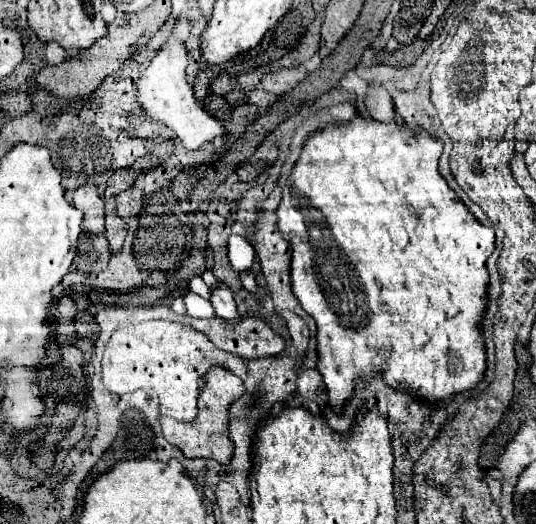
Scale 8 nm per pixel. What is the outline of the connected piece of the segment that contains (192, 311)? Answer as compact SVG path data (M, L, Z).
M187 292L183 300L185 300L185 306L187 306L187 314L193 316L193 318L211 318L215 314L209 300L195 294L195 292Z

